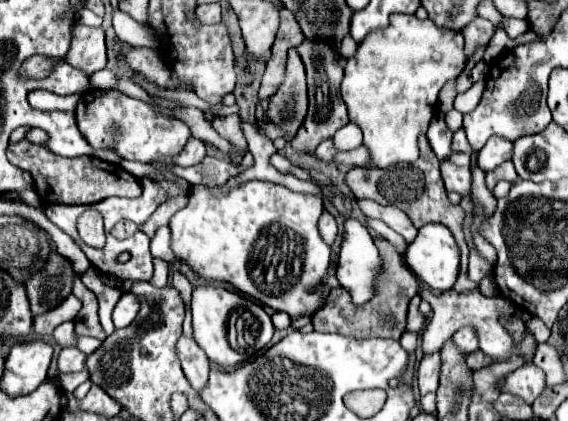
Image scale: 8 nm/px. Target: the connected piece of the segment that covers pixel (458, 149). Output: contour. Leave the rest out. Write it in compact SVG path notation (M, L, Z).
M458 129L456 133L454 133L454 139L452 139L452 151L454 153L472 153L472 147L470 147L470 143L468 143L468 139L466 139L466 133L462 131L462 129Z

